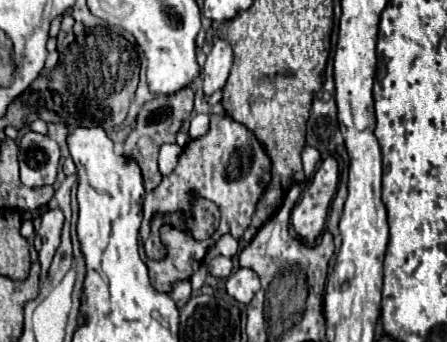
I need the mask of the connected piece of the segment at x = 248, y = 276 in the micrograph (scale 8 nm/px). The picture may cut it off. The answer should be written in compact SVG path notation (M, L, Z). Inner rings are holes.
M240 268L238 272L228 276L226 290L234 300L238 300L242 304L248 304L254 298L254 294L260 290L260 278L254 270Z

